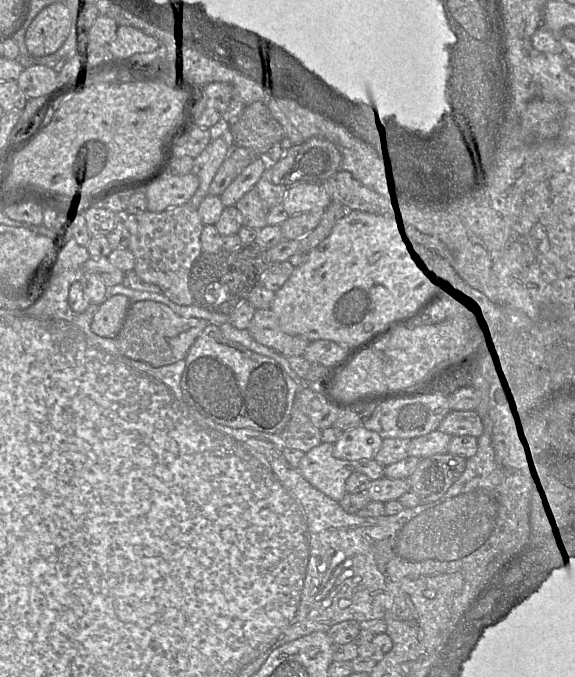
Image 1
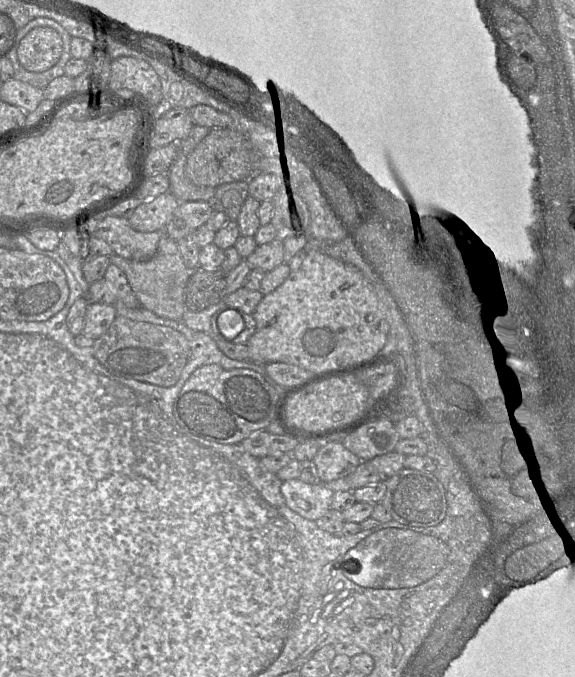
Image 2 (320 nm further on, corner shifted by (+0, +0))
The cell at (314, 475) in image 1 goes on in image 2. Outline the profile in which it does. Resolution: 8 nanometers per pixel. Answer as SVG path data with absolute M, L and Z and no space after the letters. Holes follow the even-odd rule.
M289 479L282 483L281 491L288 506L300 516L317 520L330 510L334 491L323 483L309 484L301 479Z

